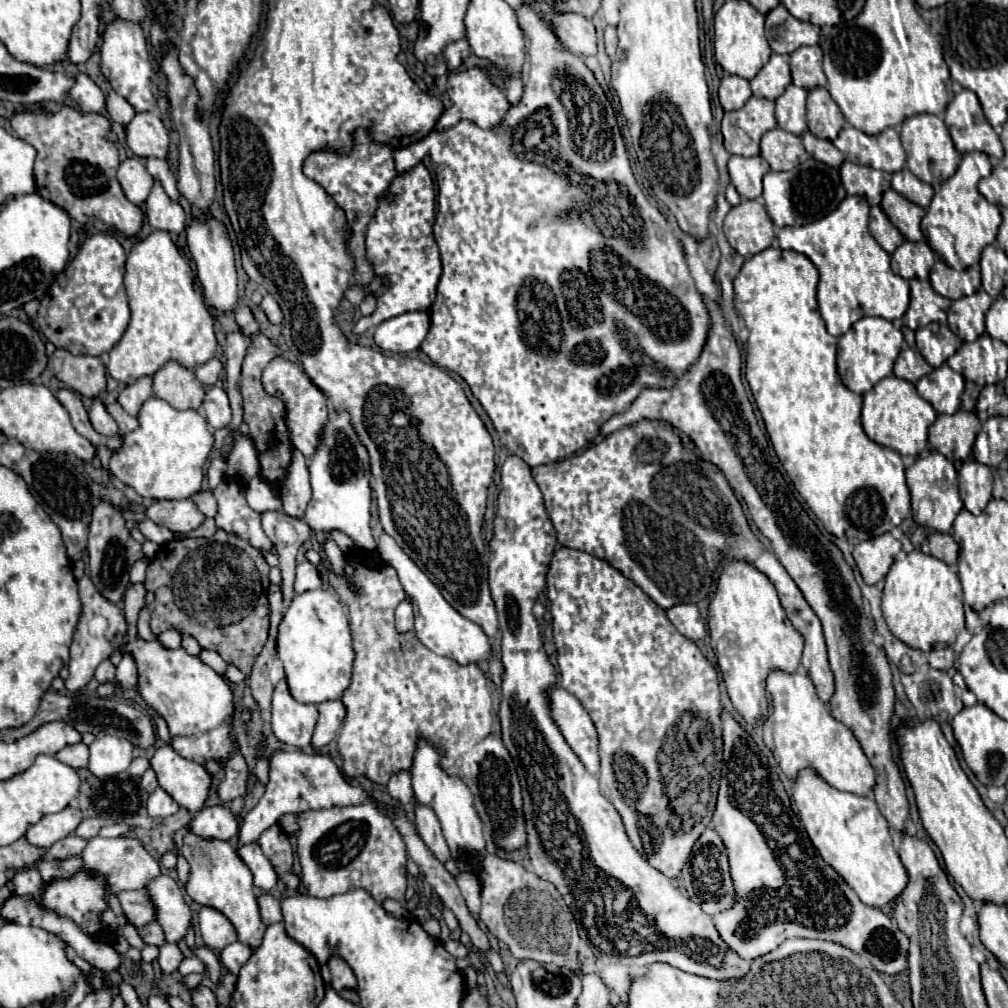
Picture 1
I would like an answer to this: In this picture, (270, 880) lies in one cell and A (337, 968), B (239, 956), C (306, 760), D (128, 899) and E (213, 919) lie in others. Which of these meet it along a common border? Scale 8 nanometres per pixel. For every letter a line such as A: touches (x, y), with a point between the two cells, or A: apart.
A: apart
B: apart
C: touches (246, 843)
D: apart
E: apart

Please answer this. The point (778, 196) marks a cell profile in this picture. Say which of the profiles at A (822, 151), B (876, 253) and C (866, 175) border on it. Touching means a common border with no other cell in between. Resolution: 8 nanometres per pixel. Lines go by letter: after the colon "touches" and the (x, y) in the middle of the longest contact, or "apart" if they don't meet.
A: touches (823, 162)
B: touches (815, 220)
C: touches (841, 182)

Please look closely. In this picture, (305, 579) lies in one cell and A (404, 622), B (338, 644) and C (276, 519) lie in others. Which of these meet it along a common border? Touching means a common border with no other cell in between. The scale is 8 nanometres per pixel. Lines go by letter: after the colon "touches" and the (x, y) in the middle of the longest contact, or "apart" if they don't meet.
A: apart
B: touches (308, 590)
C: touches (294, 577)

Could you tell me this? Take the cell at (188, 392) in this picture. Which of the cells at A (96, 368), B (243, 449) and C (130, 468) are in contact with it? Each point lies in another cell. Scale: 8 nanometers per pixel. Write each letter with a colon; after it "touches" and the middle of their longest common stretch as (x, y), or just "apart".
A: apart
B: apart
C: touches (172, 405)

